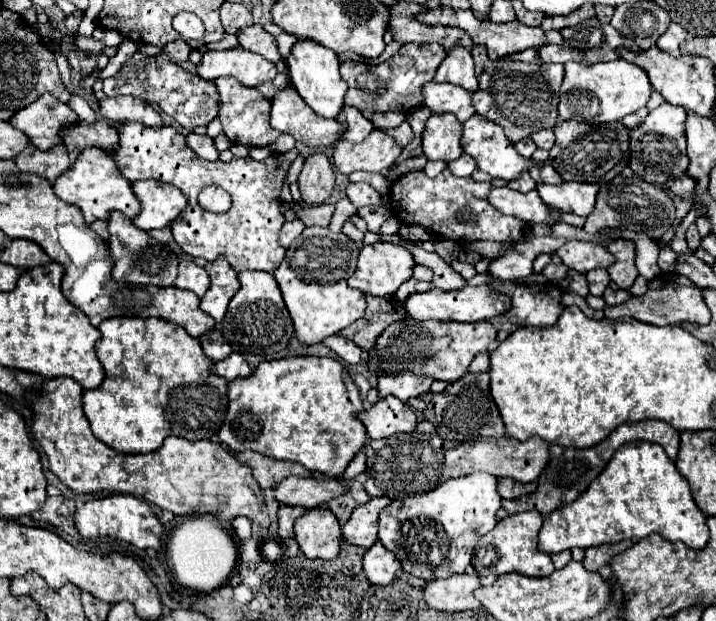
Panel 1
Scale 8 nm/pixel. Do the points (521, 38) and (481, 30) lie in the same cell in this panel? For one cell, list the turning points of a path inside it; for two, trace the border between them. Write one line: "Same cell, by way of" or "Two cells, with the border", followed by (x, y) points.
Same cell, by way of (506, 32)

